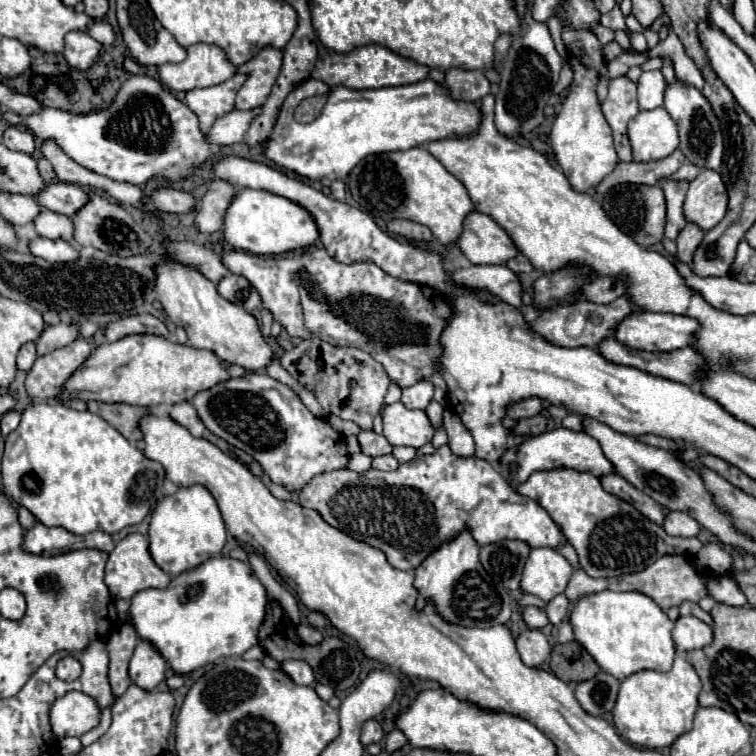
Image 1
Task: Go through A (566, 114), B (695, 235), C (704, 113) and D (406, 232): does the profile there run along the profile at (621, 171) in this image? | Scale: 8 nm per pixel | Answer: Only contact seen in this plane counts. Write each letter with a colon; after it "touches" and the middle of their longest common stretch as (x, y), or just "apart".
A: touches (608, 173)
B: apart
C: touches (682, 153)
D: apart

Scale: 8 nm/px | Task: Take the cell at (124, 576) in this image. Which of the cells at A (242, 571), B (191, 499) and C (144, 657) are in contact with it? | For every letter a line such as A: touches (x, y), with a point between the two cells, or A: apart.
A: touches (152, 587)
B: touches (153, 558)
C: apart

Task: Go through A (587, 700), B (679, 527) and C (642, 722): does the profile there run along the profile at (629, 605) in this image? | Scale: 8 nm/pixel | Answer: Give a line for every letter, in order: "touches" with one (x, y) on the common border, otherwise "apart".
A: touches (610, 674)
B: apart
C: touches (651, 669)

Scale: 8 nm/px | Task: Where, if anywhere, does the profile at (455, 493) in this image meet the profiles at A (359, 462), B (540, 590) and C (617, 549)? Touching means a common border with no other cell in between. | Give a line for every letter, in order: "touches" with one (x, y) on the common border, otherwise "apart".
A: touches (357, 472)
B: touches (545, 546)
C: touches (545, 511)

